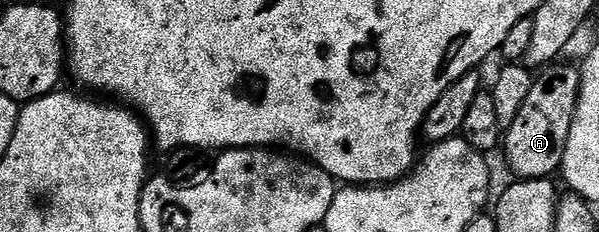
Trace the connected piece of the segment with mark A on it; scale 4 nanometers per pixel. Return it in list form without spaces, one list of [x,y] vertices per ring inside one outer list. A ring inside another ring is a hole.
[[[555,62],[539,71],[534,85],[516,114],[516,122],[504,132],[506,160],[513,174],[520,180],[545,180],[553,177],[562,167],[564,150],[568,146],[568,134],[578,105],[578,91],[582,74],[577,67]]]

